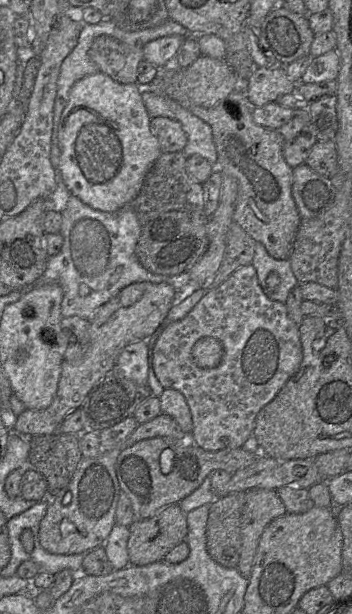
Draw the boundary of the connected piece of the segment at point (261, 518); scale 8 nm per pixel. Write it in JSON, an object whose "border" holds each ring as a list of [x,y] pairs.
{"border":[[[251,489],[246,491],[241,517],[241,554],[238,571],[249,578],[260,537],[265,527],[286,513],[286,508],[276,490]]]}

